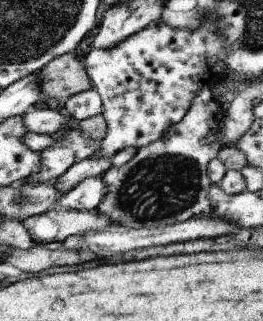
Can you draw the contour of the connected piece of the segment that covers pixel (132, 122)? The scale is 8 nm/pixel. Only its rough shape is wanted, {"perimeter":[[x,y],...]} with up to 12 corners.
{"perimeter":[[214,17],[159,20],[83,62],[107,134],[164,137],[228,72]]}

